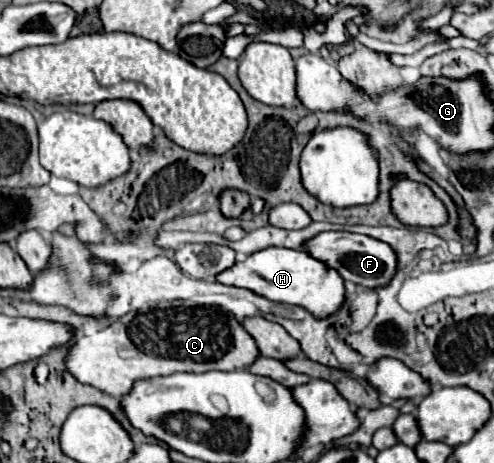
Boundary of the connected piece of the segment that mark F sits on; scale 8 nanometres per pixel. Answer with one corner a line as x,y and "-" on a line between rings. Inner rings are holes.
346,231
318,233
304,243
304,249
314,259
336,269
342,279
352,281
356,285
380,287
380,285
386,285
392,279
392,275
396,273
396,255
390,249
390,245
370,239
368,235
356,235
356,233
346,233

